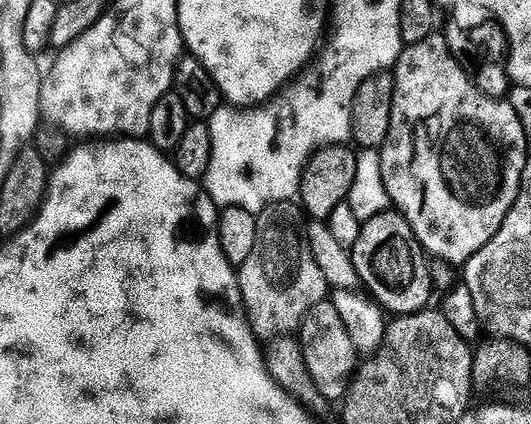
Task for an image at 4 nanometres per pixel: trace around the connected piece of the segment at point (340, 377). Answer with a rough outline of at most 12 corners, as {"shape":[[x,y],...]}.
{"shape":[[334,300],[305,315],[297,340],[329,403],[342,402],[357,350]]}

